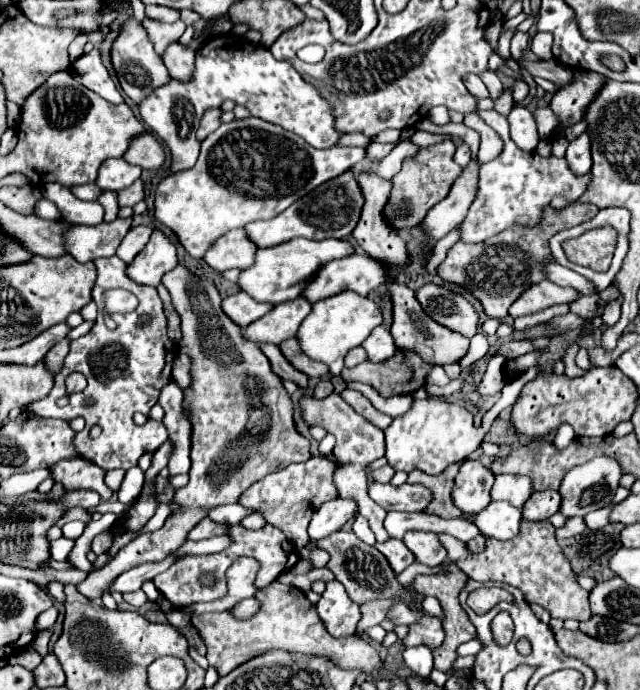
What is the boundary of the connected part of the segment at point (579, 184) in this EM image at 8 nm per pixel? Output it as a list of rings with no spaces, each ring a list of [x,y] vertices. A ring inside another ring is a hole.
[[[494,109],[480,113],[480,119],[502,137],[504,151],[500,157],[480,167],[480,187],[466,219],[462,221],[462,241],[486,241],[512,225],[538,227],[544,207],[548,207],[554,197],[564,197],[568,203],[574,203],[588,189],[592,175],[572,173],[564,157],[540,157],[536,151],[518,149],[518,145],[510,139],[506,117]]]

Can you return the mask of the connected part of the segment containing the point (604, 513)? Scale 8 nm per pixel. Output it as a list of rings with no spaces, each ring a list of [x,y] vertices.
[[[612,503],[610,507],[604,507],[604,509],[598,509],[598,511],[594,511],[594,513],[588,513],[588,515],[584,517],[584,519],[586,519],[586,525],[588,525],[590,529],[600,529],[600,527],[608,525],[608,517],[610,517],[612,509],[614,509],[614,503]]]

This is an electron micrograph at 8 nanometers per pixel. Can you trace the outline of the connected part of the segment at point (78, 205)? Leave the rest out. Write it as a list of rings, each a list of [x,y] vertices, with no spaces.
[[[58,183],[42,185],[40,191],[46,199],[54,201],[60,213],[64,215],[64,221],[74,221],[78,225],[96,225],[102,223],[102,207],[96,201],[80,201],[76,199],[68,187],[62,187]]]

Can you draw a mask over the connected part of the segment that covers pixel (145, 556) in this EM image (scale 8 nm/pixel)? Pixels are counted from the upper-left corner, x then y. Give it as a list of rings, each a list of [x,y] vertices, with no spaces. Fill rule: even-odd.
[[[184,265],[164,273],[162,283],[168,287],[172,303],[182,319],[180,351],[192,357],[192,387],[184,395],[184,405],[192,411],[190,481],[186,487],[176,489],[174,501],[180,507],[172,511],[158,531],[138,535],[124,545],[110,563],[94,569],[76,585],[88,599],[98,599],[120,573],[146,561],[162,561],[174,553],[186,541],[190,529],[194,529],[210,509],[236,503],[260,477],[284,469],[290,463],[310,459],[310,441],[296,431],[294,403],[288,391],[280,377],[272,373],[260,347],[244,339],[242,327],[220,309],[222,297],[216,285],[196,277]],[[256,437],[262,437],[262,441],[258,443]]]

